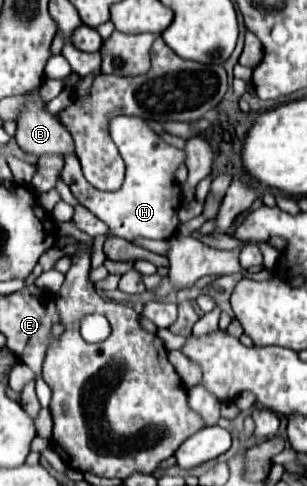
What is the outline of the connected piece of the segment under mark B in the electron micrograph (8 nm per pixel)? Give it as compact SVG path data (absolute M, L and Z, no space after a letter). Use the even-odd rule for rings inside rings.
M37 91L27 93L27 107L17 121L17 145L35 157L61 155L65 159L65 155L75 153L73 139L57 117L45 113L43 107Z

